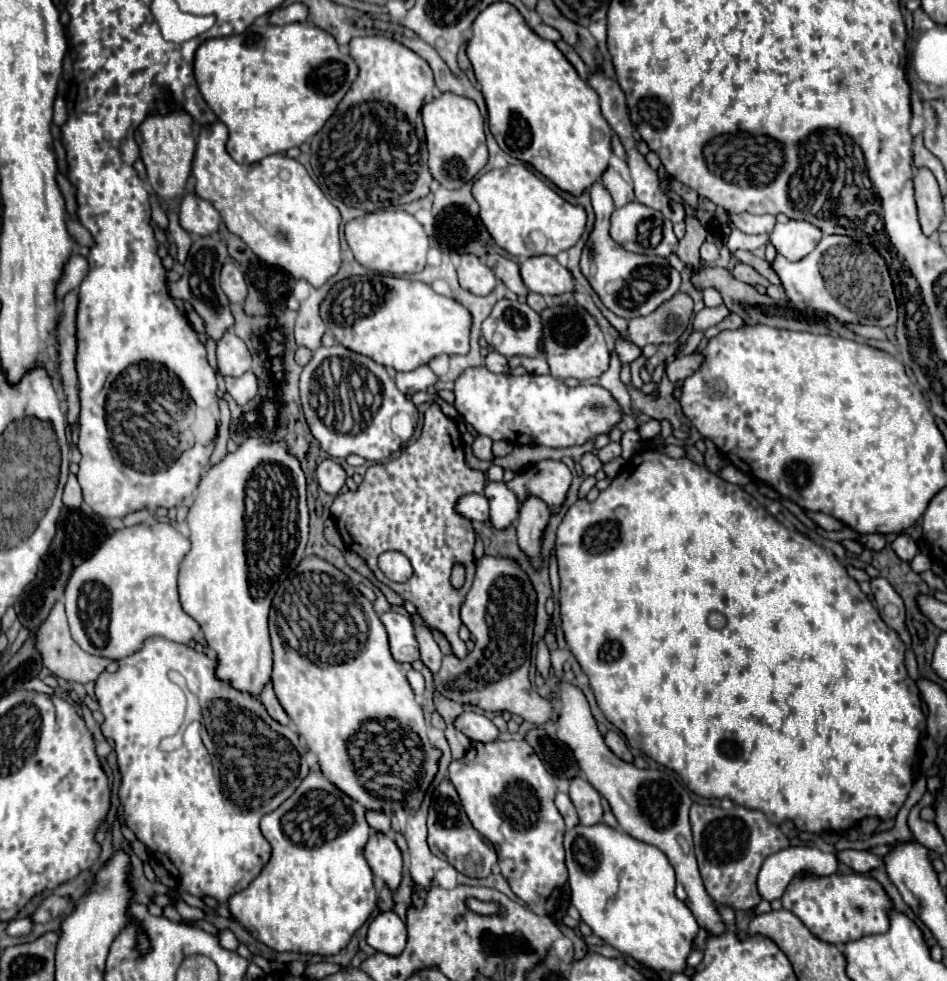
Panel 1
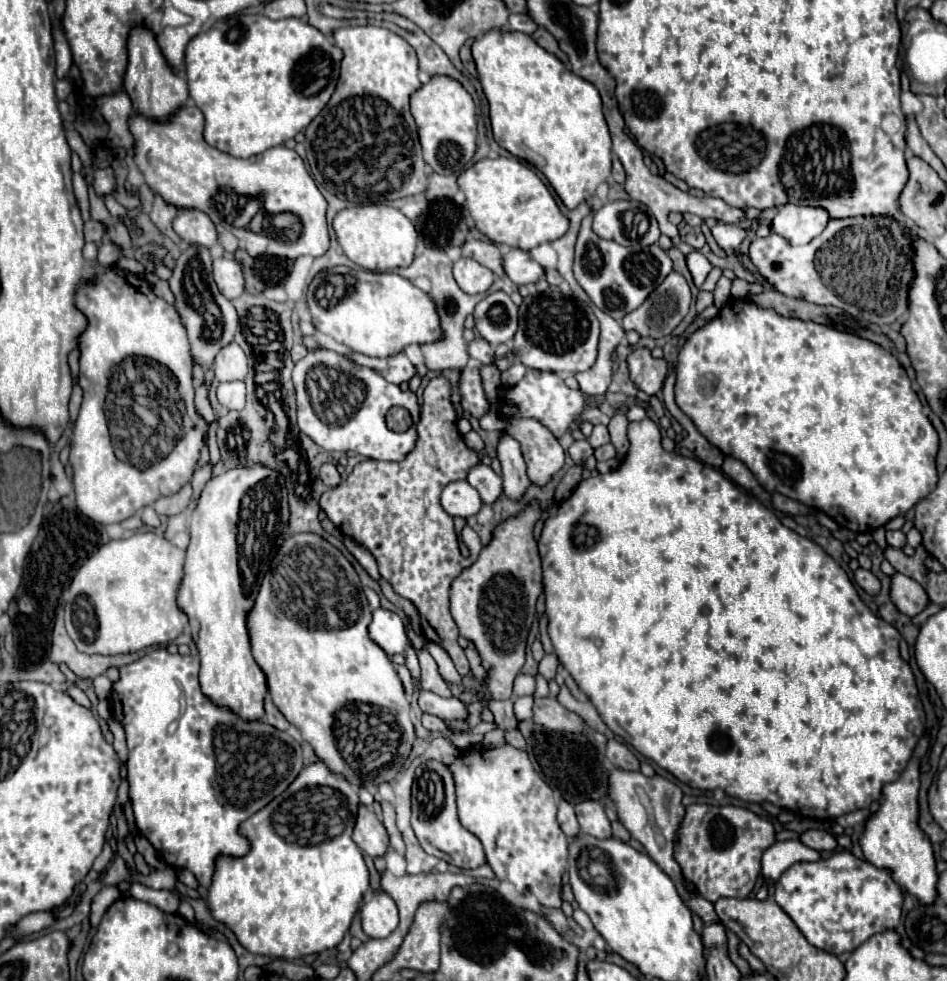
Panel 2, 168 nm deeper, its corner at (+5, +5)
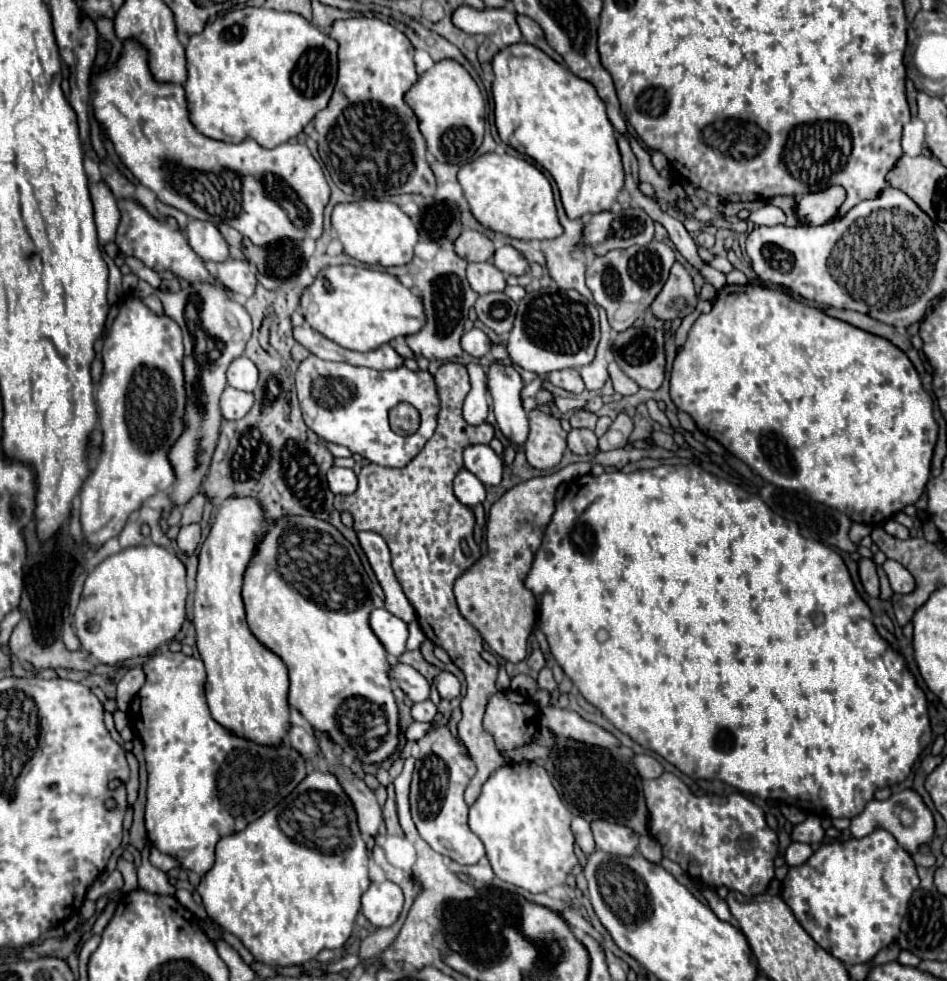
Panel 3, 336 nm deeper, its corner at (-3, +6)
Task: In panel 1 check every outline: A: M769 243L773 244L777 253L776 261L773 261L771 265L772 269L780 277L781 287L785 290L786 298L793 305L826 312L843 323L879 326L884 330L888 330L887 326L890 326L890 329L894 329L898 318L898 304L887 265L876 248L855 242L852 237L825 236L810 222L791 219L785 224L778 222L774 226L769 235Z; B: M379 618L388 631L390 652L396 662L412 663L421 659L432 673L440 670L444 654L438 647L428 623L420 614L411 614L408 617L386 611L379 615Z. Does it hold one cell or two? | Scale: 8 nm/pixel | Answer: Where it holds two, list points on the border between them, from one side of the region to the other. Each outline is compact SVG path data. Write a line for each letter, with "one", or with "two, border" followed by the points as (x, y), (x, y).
A: two, border (823, 235), (817, 244), (800, 259), (792, 261), (779, 253), (777, 254)
B: two, border (410, 617), (412, 631), (418, 644), (419, 656), (421, 658)

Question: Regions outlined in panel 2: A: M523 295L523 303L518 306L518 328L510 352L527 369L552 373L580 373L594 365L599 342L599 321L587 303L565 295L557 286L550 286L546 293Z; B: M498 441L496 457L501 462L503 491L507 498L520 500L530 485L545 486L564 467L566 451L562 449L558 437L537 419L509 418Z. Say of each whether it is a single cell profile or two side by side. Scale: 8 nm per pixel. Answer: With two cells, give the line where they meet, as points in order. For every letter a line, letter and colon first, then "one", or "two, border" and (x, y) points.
A: one
B: two, border (504, 432), (510, 434), (519, 443), (525, 463), (525, 472), (532, 483)

